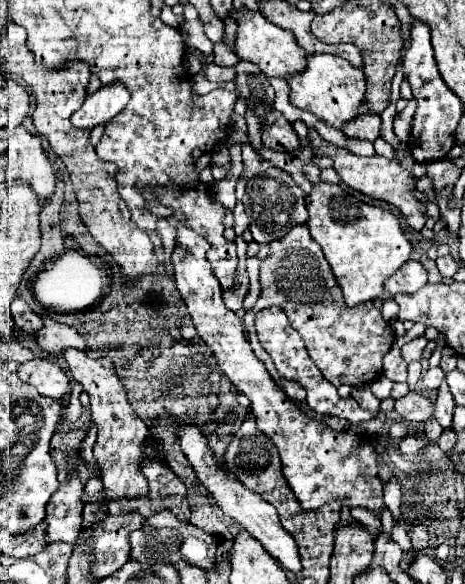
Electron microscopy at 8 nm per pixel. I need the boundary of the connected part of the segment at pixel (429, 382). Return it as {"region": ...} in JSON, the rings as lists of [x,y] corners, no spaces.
{"region":[[[440,367],[429,368],[424,372],[422,380],[424,380],[424,386],[428,390],[438,390],[440,384],[442,384],[442,380],[444,380],[444,372],[442,372],[442,368]]]}

